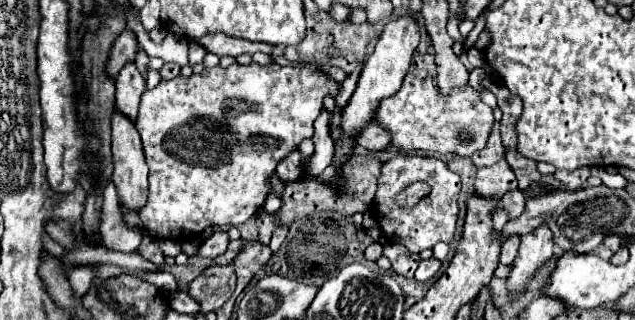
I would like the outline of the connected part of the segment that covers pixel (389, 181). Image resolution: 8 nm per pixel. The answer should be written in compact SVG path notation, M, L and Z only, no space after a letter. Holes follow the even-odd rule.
M395 154L381 168L381 178L373 200L373 212L387 240L403 244L409 252L421 252L433 248L441 240L443 242L453 240L459 216L459 206L457 206L459 194L461 194L461 178L457 172L449 170L449 166L443 160L427 156ZM415 182L425 182L431 188L431 192L423 200L419 200L415 208L401 208L399 204L395 204L396 196Z

